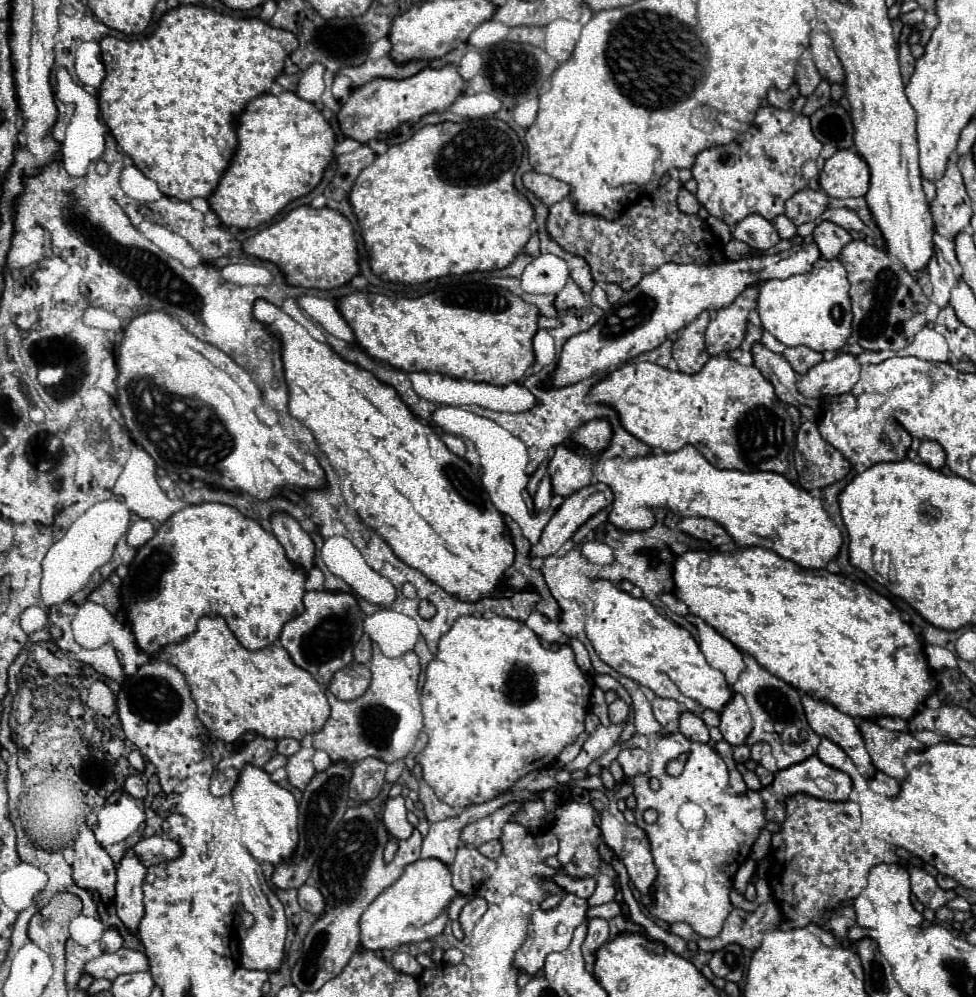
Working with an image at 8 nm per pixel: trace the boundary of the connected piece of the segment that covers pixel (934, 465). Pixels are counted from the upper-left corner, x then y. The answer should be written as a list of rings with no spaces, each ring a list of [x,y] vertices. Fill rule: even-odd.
[[[921,441],[919,447],[919,457],[925,465],[929,465],[931,469],[941,469],[945,465],[945,451],[939,443],[935,441]]]

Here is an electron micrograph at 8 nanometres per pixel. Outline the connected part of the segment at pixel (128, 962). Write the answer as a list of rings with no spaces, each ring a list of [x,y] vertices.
[[[121,947],[115,953],[103,953],[85,965],[85,973],[93,975],[95,979],[105,977],[109,981],[115,981],[123,973],[137,971],[149,971],[149,959],[145,953],[125,947]]]

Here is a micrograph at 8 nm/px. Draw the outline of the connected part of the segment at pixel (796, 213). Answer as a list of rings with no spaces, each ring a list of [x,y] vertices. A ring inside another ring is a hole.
[[[803,189],[787,201],[785,215],[799,227],[807,221],[819,221],[821,213],[827,207],[829,207],[829,197],[825,193],[813,191],[813,189]]]

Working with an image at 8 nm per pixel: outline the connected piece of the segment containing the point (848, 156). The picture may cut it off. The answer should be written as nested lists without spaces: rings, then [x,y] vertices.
[[[837,149],[823,165],[819,185],[829,197],[863,197],[869,189],[869,167],[853,149]]]

